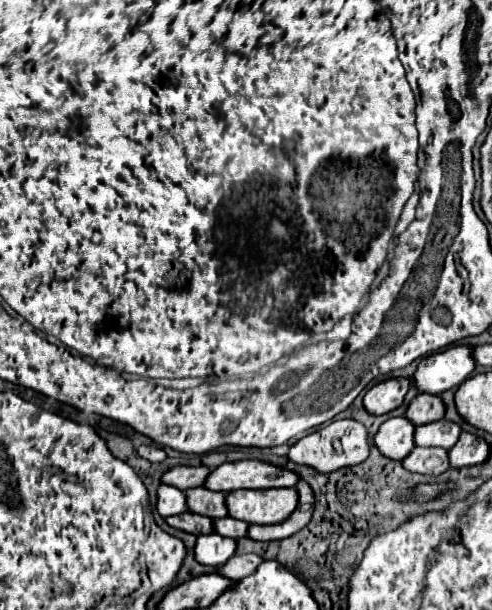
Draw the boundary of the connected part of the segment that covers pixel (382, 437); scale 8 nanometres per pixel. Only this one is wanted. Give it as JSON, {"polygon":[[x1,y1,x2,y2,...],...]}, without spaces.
{"polygon":[[389,418,379,426,373,442,383,456,403,460,403,456,407,456,415,446,413,432,415,426,407,418]]}

